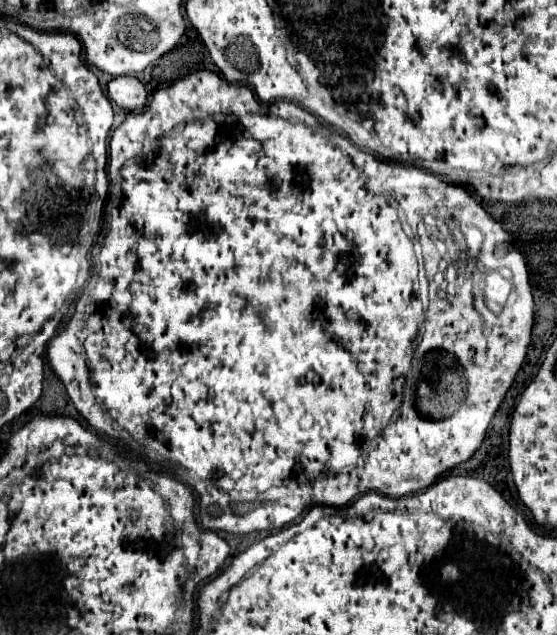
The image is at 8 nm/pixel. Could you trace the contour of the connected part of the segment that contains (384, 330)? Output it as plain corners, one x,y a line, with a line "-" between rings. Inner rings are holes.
195,71
188,77
174,82
172,87
156,91
146,109
126,117
126,121
112,133
108,177
110,177
108,201
106,201
106,207
102,213
102,219
108,220
101,220
101,228
98,233
98,235
106,236
103,239
100,238
97,244
92,247
92,275
84,286
82,296
75,303
74,316
66,321
68,327
64,331
60,331
50,341
48,361
50,361
50,367
54,369
54,373
64,381
66,391
68,391
70,399
74,401
78,413
96,431
100,431
112,439
120,439
120,441
124,441
124,439
138,441
138,445
142,445
142,447
130,447
136,455
142,453
142,457
148,457
148,459
164,465
164,471
176,475
180,481
184,481
188,487
192,487
200,495
200,525
204,529
212,529
212,531
222,529
226,533
236,533
236,535
244,535
244,533
252,533
252,531
272,531
272,529
282,529
284,525
296,521
312,505
336,505
338,507
338,505
344,505
366,491
378,491
378,493
388,495
388,497
412,495
412,493
418,493
418,491
426,489
428,485
432,485
434,479
438,475
442,475
444,471
468,461
474,455
474,451
480,447
484,433
486,433
486,427
490,425
490,419
498,411
506,391
510,389
510,385
512,385
512,381
514,381
514,377
516,377
516,373
518,373
518,369
526,357
526,351
530,345
530,331
534,325
534,301
532,301
528,267
526,267
520,251
516,251
516,247
510,243
510,235
466,193
466,189
462,189
456,183
444,181
432,173
426,173
422,169
400,167
400,165
392,165
391,162
376,159
372,153
358,149
346,137
338,135
336,131
330,131
328,127
318,123
318,119
314,115
310,115
308,111
304,111
302,107
298,107
294,103
278,101
276,105
260,105
260,101
256,101
254,93
248,87
232,85
232,83
228,85
228,81
224,81
220,75
216,75
213,71
-
438,289
442,289
446,295
438,297
436,295
-
418,399
422,399
422,403
440,405
438,407
440,413
424,411
422,407
418,407
-
198,477
206,479
206,481
200,481
-
312,477
324,477
324,479
312,481

